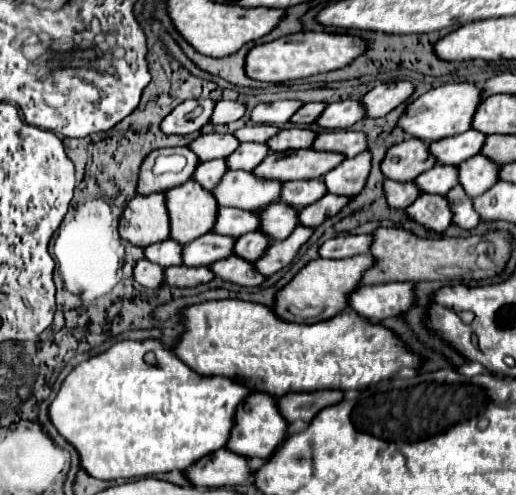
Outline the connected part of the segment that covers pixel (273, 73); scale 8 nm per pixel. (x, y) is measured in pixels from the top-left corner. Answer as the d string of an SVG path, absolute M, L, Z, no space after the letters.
M296 32L266 44L258 44L248 50L244 58L246 76L260 82L288 82L298 78L308 78L320 72L330 72L344 68L356 56L366 50L366 44L348 34L328 34L328 32Z

